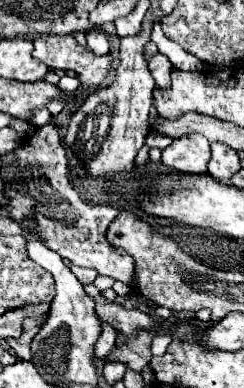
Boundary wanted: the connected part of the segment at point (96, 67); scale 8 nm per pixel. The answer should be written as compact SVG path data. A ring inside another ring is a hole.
M71 34L39 36L33 44L33 56L37 60L45 62L49 68L75 70L79 74L79 82L85 86L101 86L111 68L109 56L93 56L93 52L79 46Z

